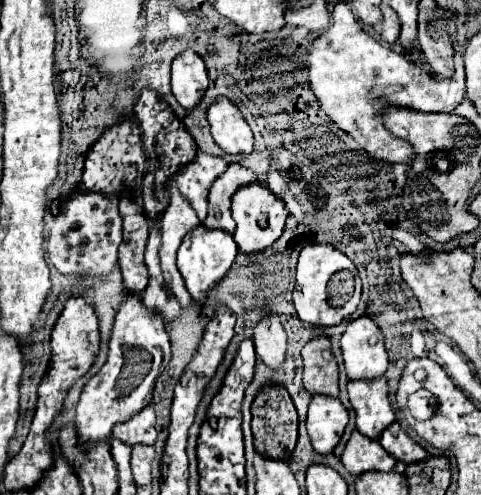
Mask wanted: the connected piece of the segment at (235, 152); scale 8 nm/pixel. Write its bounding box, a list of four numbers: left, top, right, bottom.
[207,100,253,156]

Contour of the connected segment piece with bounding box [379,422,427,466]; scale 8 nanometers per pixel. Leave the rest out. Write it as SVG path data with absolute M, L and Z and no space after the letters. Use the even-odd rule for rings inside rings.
M395 422L391 424L381 436L379 436L379 444L385 448L385 452L389 452L397 462L403 464L417 464L419 460L427 458L427 452L415 444L403 430L401 426Z

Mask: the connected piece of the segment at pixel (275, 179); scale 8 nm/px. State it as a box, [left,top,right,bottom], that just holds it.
[267,168,287,200]

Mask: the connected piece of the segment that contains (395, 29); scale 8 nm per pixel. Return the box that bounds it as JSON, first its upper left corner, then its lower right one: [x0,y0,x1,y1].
[381,6,401,44]

